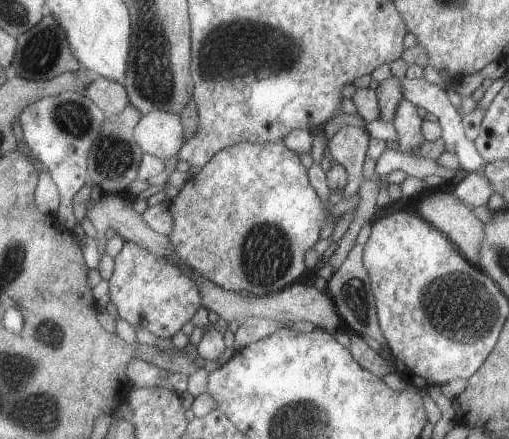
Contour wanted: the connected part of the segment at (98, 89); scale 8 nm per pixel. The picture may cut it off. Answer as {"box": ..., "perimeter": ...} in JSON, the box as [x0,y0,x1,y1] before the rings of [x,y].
{"box":[86,74,132,116],"perimeter":[[[96,74],[95,82],[89,86],[86,94],[95,100],[109,116],[125,112],[132,103],[128,88],[124,83]]]}

